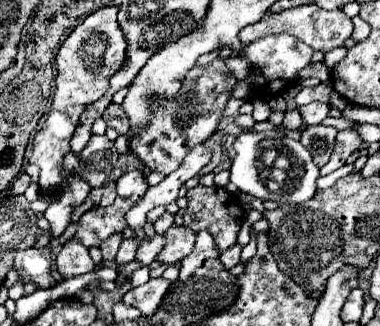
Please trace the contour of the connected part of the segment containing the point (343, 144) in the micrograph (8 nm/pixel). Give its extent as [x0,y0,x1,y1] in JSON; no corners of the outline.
[320,128,362,176]

